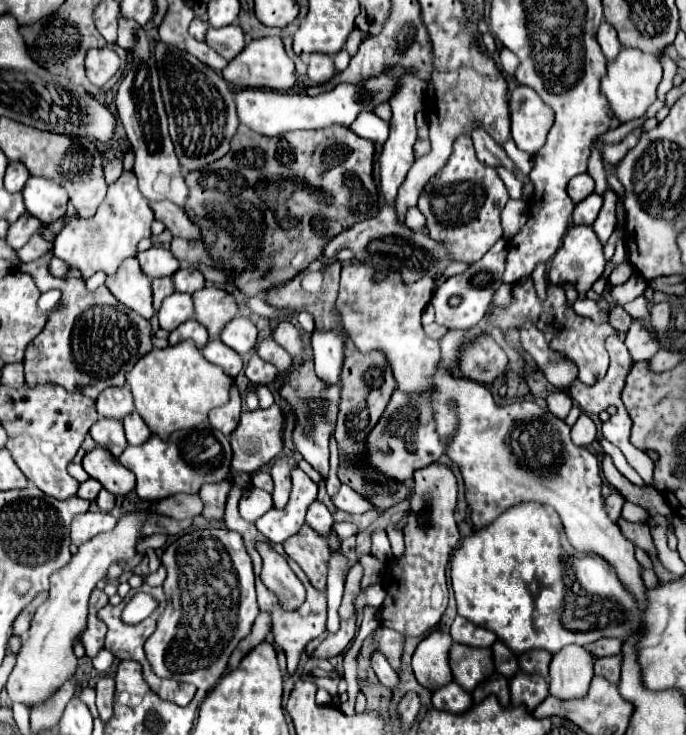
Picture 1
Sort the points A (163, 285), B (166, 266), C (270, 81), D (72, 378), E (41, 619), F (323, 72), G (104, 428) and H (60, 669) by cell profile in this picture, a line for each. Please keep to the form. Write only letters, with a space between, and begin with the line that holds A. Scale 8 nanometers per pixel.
A
B
C
D
E H
F
G

